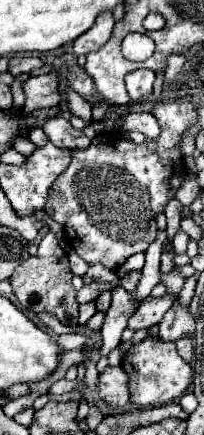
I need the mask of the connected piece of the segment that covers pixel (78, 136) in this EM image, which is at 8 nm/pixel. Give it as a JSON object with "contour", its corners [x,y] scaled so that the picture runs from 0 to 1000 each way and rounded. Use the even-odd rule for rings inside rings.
{"contour":[[[309,267],[240,271],[211,285],[211,303],[230,308],[240,326],[270,331],[279,340],[328,340],[328,345],[417,345],[436,340],[446,322],[505,303],[505,280],[446,280],[407,299],[368,299],[338,276]]]}

